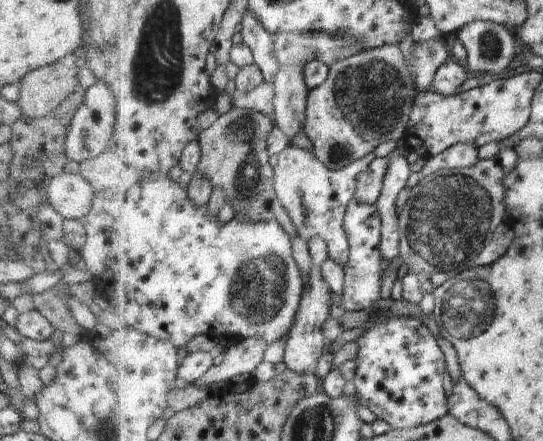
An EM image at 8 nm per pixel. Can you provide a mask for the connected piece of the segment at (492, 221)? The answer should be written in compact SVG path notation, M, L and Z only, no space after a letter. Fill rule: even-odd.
M515 148L504 149L492 159L481 160L470 171L442 170L424 176L416 187L411 188L410 197L400 215L401 257L408 265L410 274L437 274L442 271L457 274L477 268L478 255L492 243L498 227L509 221L506 179L518 167L520 158Z

